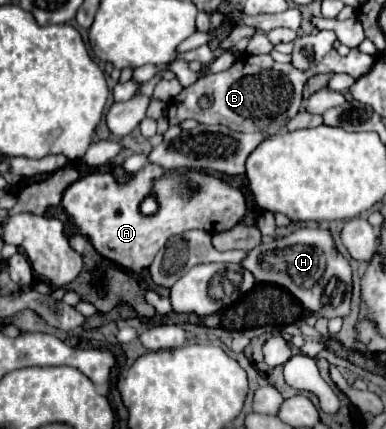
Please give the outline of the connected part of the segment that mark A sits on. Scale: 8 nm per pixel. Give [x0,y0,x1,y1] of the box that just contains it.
[61,163,246,273]

